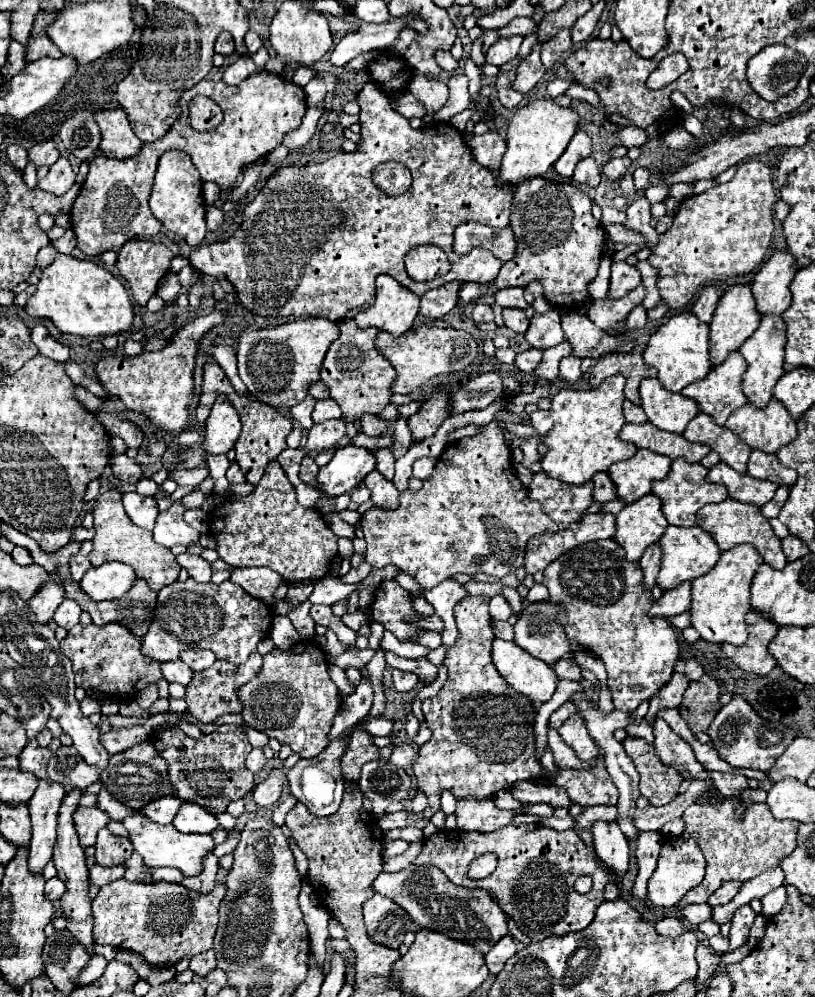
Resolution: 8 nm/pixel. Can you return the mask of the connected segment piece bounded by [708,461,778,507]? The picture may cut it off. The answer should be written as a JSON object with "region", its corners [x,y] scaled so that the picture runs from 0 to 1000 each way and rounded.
{"region":[[[886,462],[869,472],[869,482],[888,486],[893,490],[893,498],[898,498],[908,505],[928,507],[928,509],[935,509],[937,505],[942,505],[955,490],[955,488],[950,488],[950,484],[935,482],[935,480],[923,480],[915,474],[906,474]]]}

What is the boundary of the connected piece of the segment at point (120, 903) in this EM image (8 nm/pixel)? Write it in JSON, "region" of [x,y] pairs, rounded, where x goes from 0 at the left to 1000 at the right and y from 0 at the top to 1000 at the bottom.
{"region":[[[145,882],[123,890],[123,896],[113,904],[118,946],[172,956],[191,970],[211,970],[226,958],[236,960],[260,952],[267,930],[267,908],[275,898],[275,886],[265,886],[255,898],[243,898],[218,886],[160,886]]]}

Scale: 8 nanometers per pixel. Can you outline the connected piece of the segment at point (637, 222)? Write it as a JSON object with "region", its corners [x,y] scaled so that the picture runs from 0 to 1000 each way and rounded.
{"region":[[[793,198],[780,200],[771,210],[768,210],[768,224],[766,228],[783,232],[785,236],[790,236],[795,240],[798,246],[805,246],[810,240],[810,234],[798,226],[798,202]]]}

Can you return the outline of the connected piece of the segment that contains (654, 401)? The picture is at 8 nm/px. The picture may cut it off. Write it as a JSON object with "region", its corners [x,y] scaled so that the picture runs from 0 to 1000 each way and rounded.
{"region":[[[790,380],[785,386],[785,398],[795,422],[820,434],[837,434],[856,416],[854,402],[817,392],[807,380]]]}

